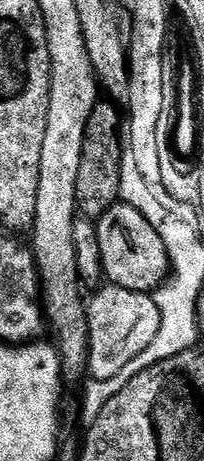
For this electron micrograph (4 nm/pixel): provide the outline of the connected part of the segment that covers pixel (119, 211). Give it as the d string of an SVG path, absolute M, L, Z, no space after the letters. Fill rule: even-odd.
M117 202L99 216L95 228L98 250L101 251L99 267L103 275L108 275L108 284L148 294L153 291L151 288L159 289L165 283L164 275L169 275L170 272L169 252L155 225L144 213L126 203Z

